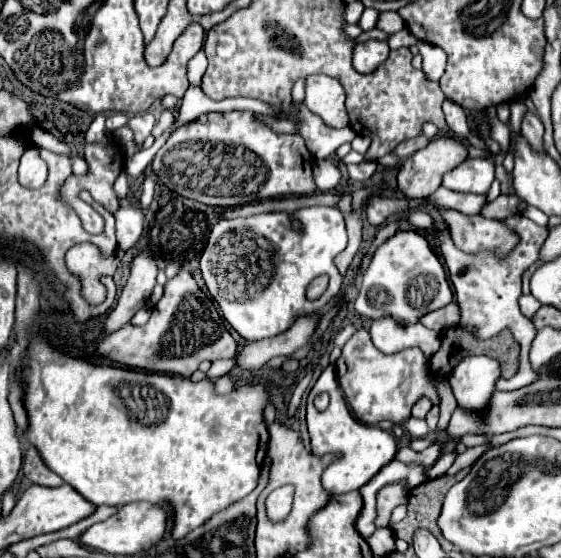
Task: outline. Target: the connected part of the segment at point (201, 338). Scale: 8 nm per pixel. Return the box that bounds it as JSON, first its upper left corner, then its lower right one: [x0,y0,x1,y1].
[99,268,237,378]

